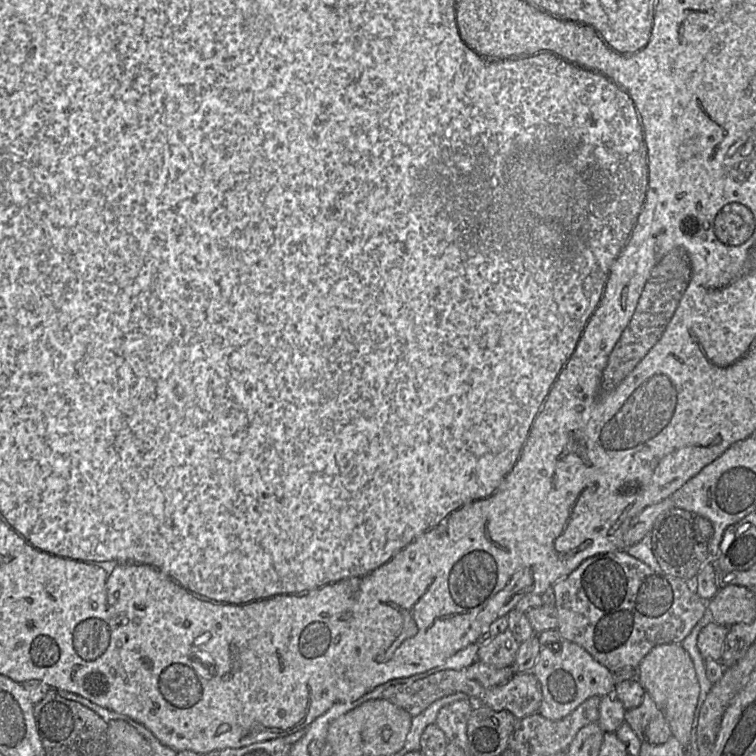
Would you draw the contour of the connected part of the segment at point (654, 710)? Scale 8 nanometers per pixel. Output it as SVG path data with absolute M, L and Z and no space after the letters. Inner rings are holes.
M647 693L644 694L640 706L626 710L625 723L632 728L642 743L660 745L672 736L666 718Z

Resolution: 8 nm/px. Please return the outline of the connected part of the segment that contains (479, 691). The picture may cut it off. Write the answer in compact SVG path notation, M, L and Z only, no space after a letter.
M475 661L461 670L444 670L410 683L388 687L381 694L381 698L402 708L414 717L422 713L436 700L459 692L468 695L472 703L478 703L478 699L485 691L506 683L513 675L514 671L511 666L496 668L480 661Z

